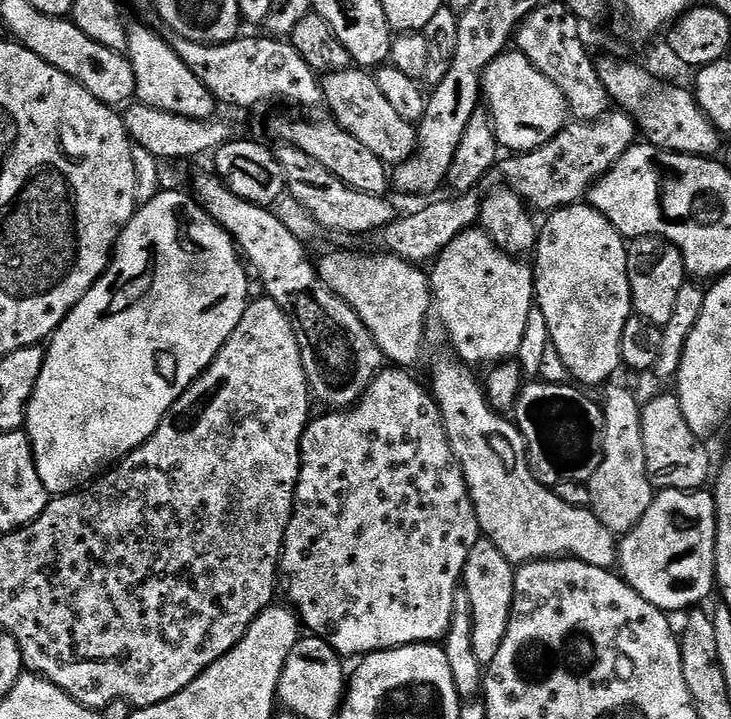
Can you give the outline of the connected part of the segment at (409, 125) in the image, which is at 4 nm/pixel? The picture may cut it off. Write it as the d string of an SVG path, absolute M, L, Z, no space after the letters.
M351 66L341 72L329 72L323 77L322 87L324 104L332 111L331 119L350 134L354 134L354 138L358 138L362 146L370 149L370 154L374 154L389 166L402 164L416 155L417 125L395 112L394 106L390 106L386 94L382 94L371 71Z

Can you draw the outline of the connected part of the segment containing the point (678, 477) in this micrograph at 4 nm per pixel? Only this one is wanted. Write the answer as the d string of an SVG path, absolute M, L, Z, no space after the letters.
M675 394L656 396L649 404L645 403L640 409L640 421L642 446L646 450L646 470L653 489L673 488L690 492L703 489L707 480L709 483L714 472L714 460L712 464L704 449L707 448L705 441L698 439L694 430L690 430Z

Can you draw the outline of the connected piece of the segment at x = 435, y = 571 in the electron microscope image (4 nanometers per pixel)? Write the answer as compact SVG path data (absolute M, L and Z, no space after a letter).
M388 366L376 373L374 382L366 390L364 397L347 410L332 410L328 416L320 416L311 421L302 434L300 443L300 477L296 483L296 501L292 507L292 517L284 535L284 549L280 551L279 575L282 588L288 591L287 603L291 605L301 625L311 635L325 640L341 657L363 658L369 652L383 652L385 648L401 648L407 644L435 644L443 641L450 630L454 618L454 602L462 588L464 567L470 558L470 550L482 538L480 523L468 484L460 469L460 464L450 450L444 423L440 417L440 407L432 399L432 393L412 377L413 373Z

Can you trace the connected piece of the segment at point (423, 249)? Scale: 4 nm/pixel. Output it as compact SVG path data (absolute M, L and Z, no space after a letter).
M460 194L454 199L457 200L442 200L438 204L428 204L421 212L416 212L413 216L401 215L394 220L393 224L382 229L384 244L388 247L385 249L391 255L401 256L417 266L424 266L435 261L436 257L442 254L442 250L446 250L446 246L454 242L458 234L477 227L480 218L481 197L479 195Z

